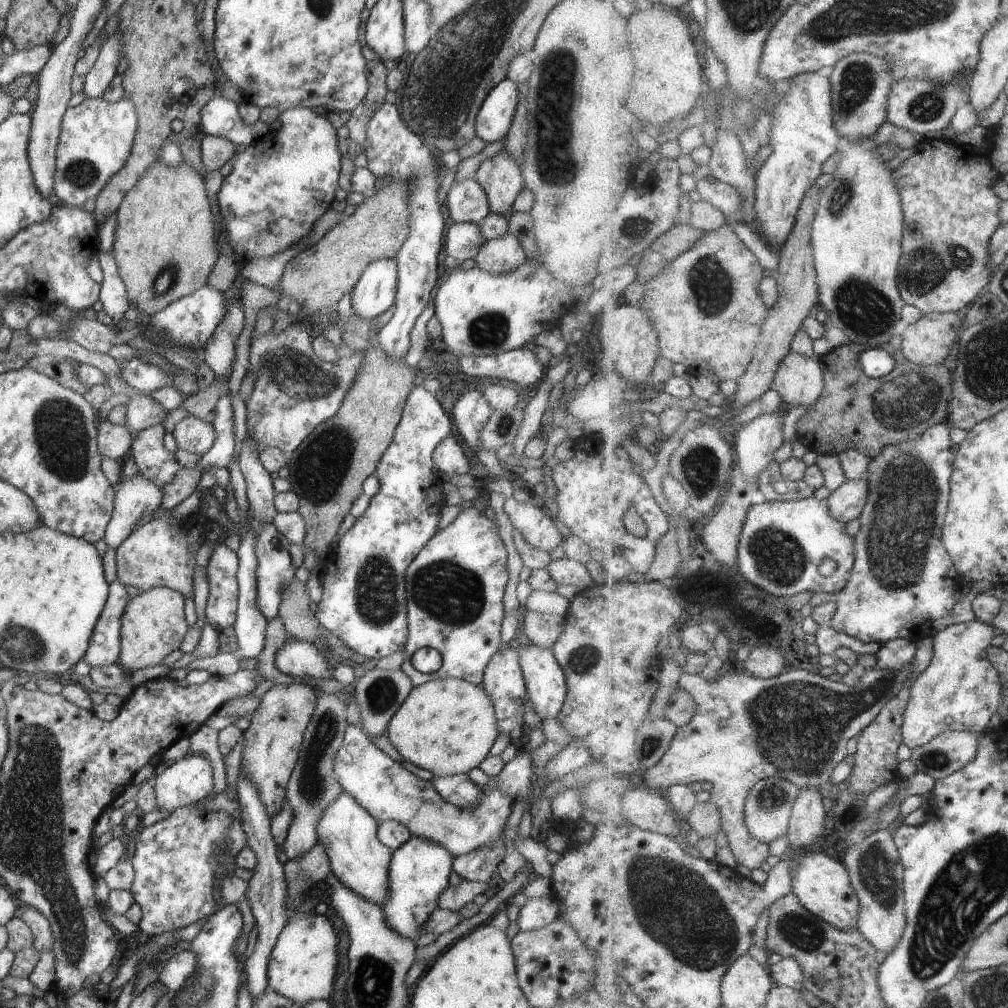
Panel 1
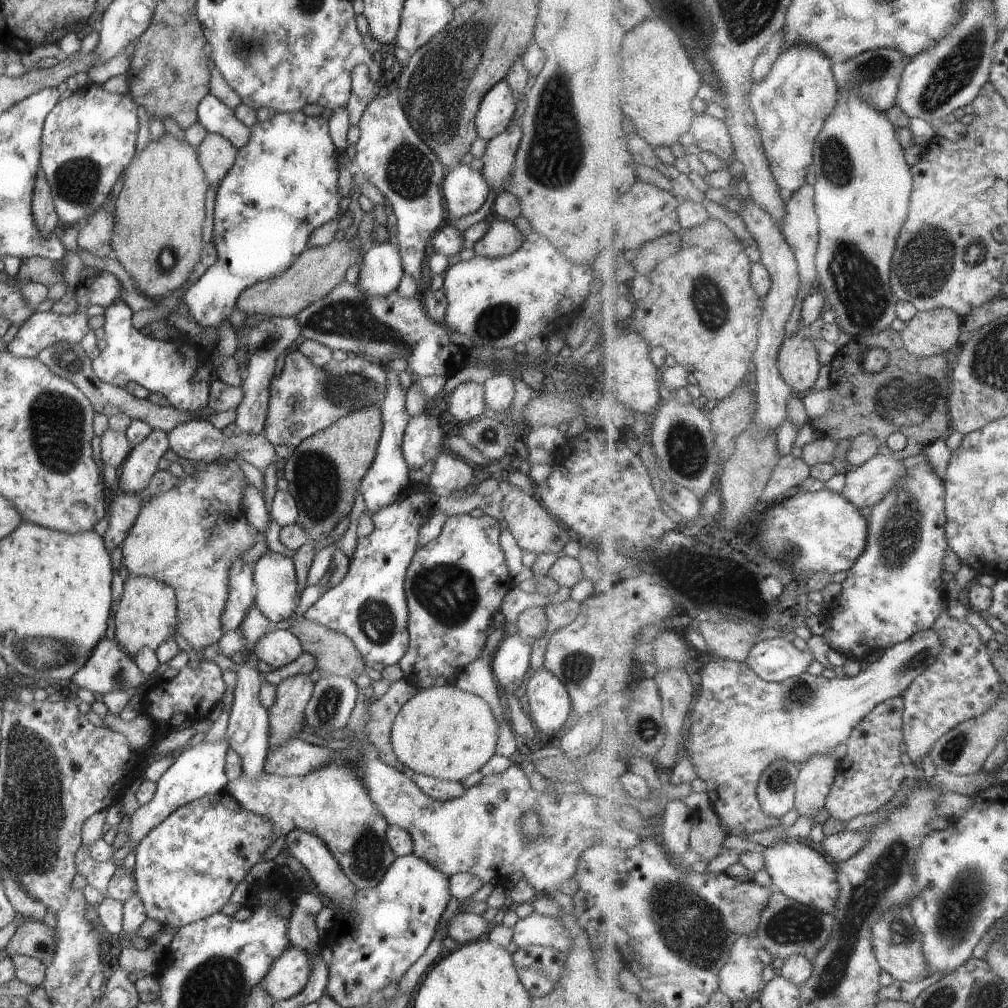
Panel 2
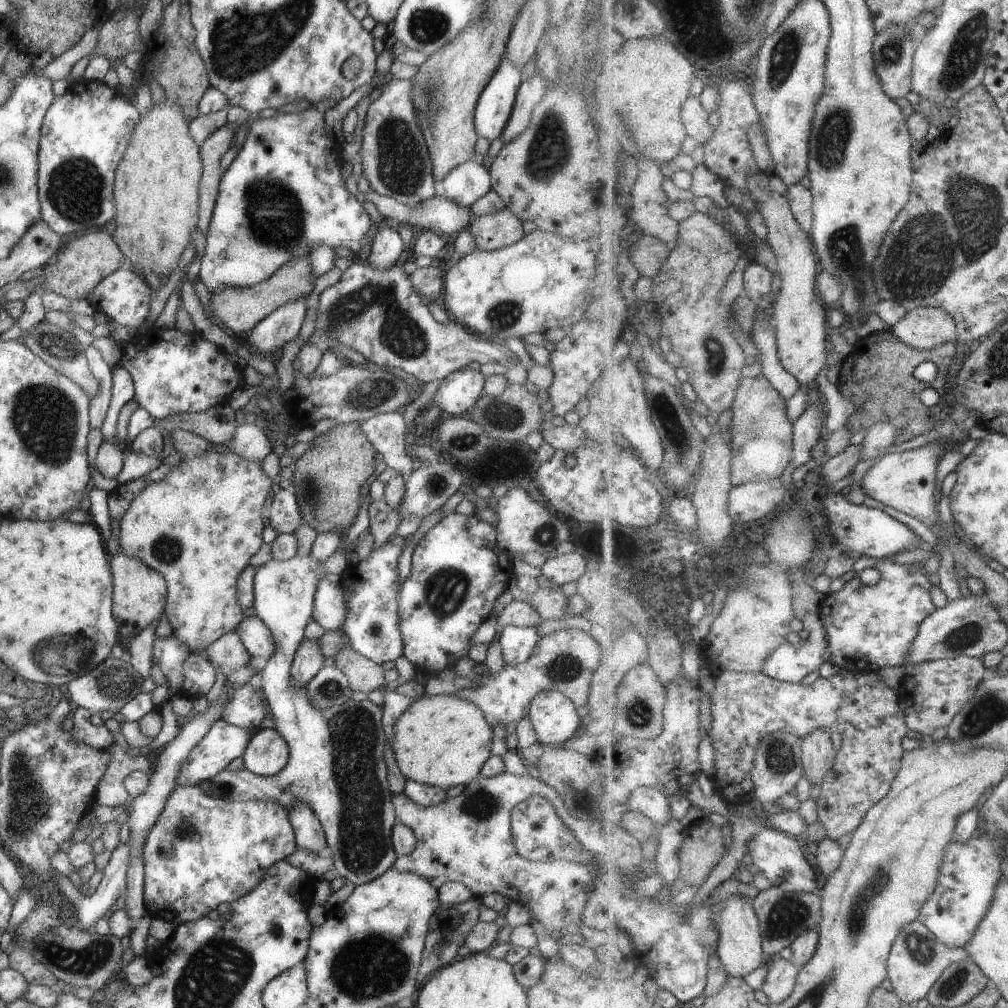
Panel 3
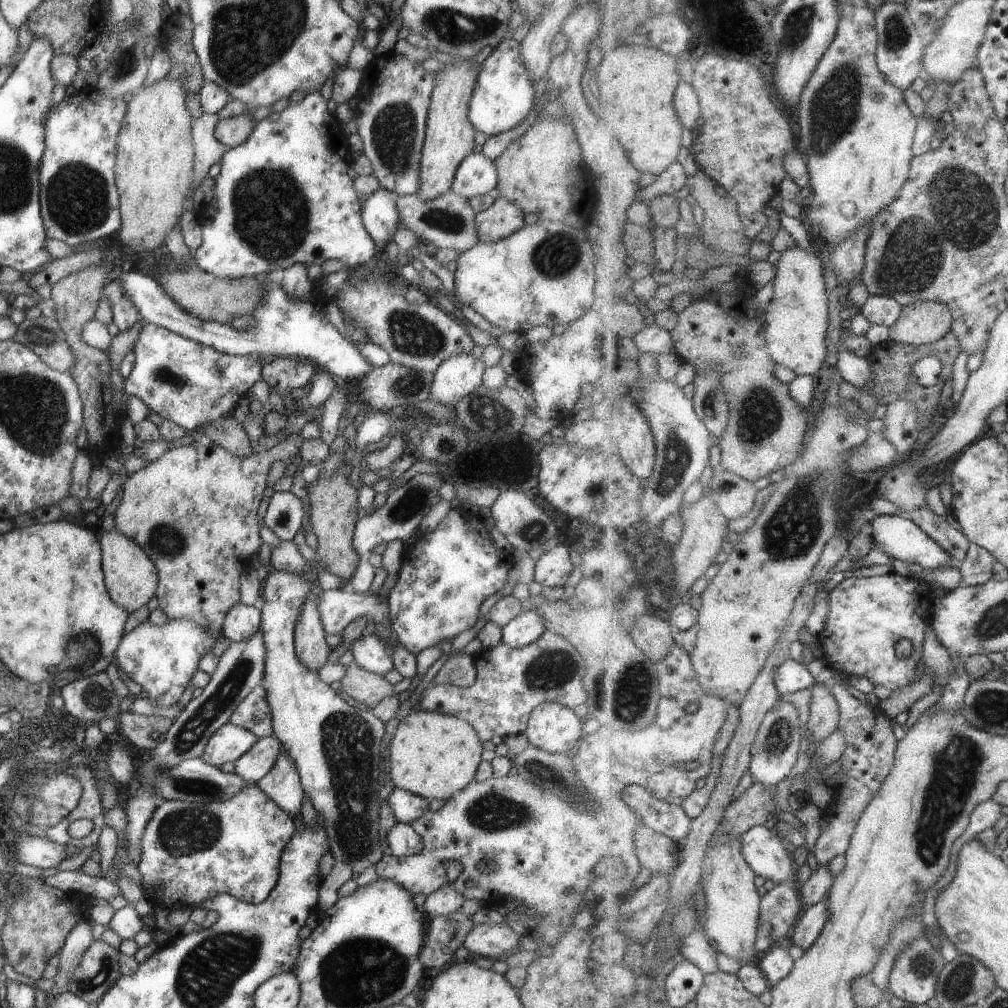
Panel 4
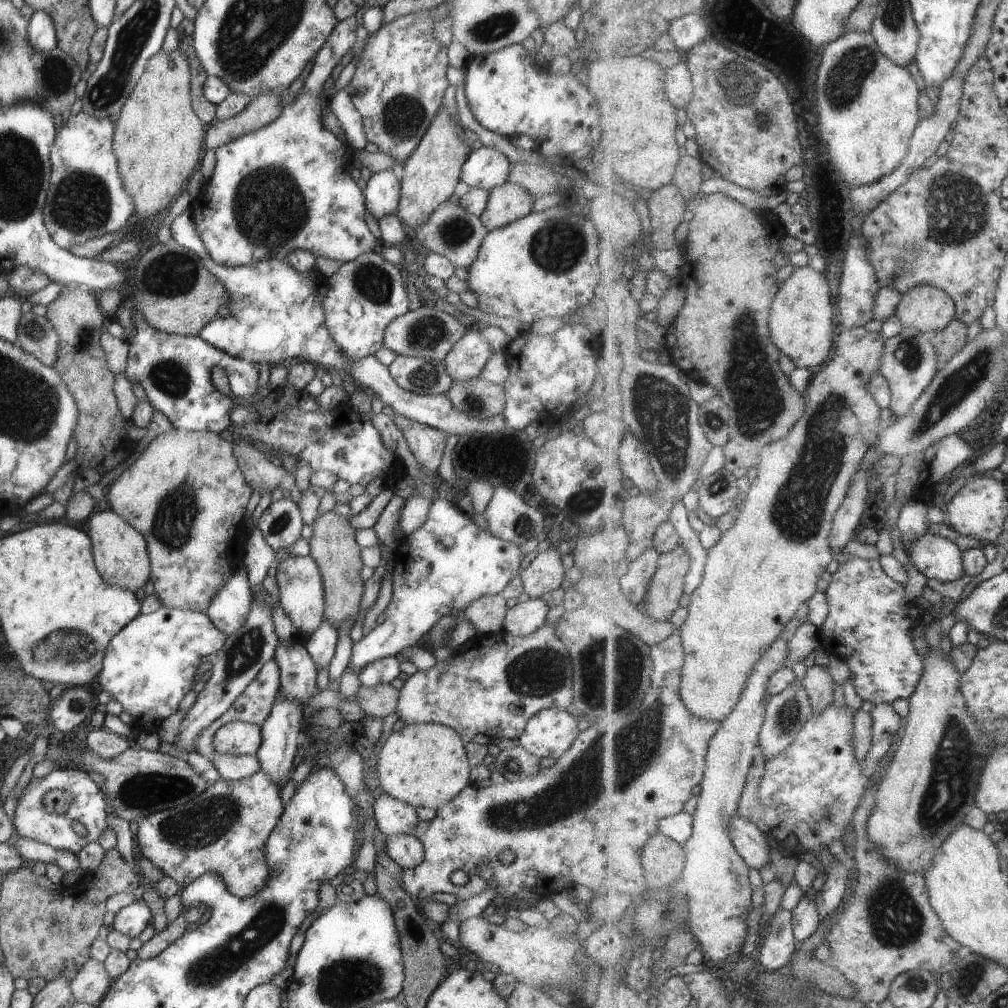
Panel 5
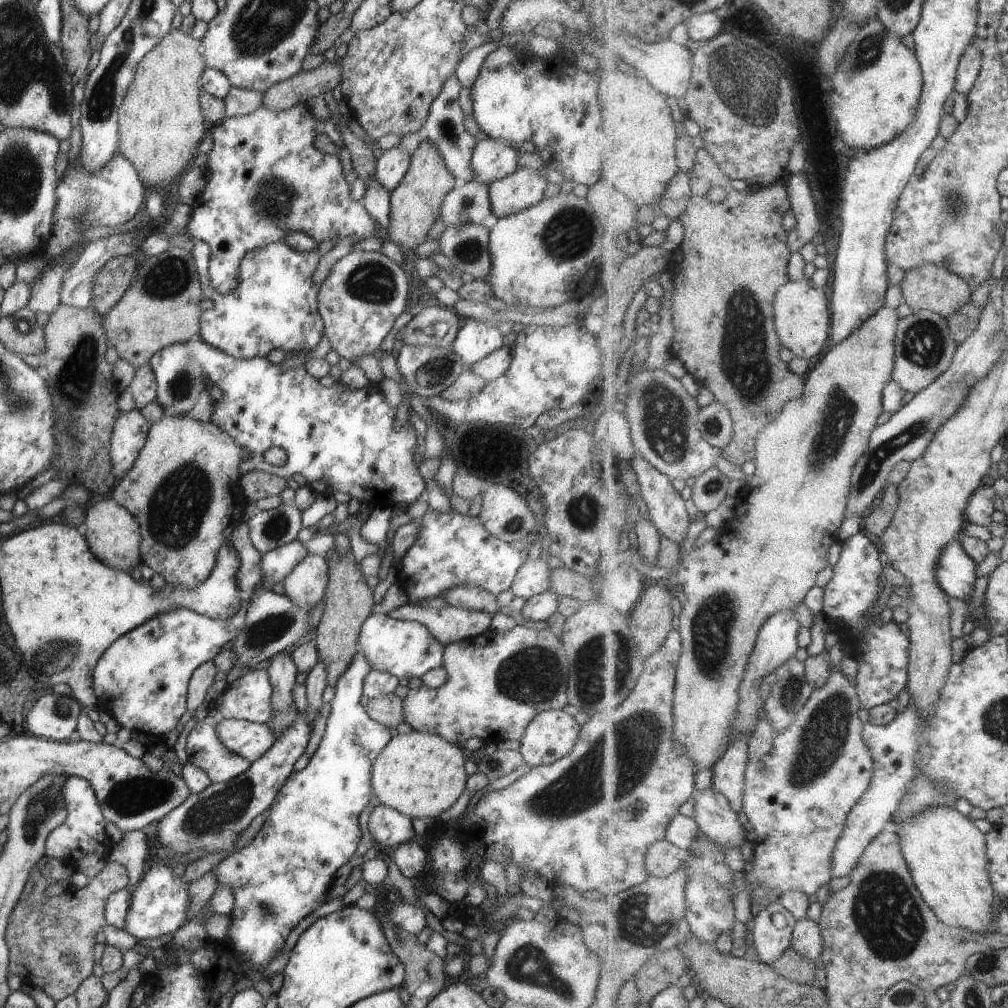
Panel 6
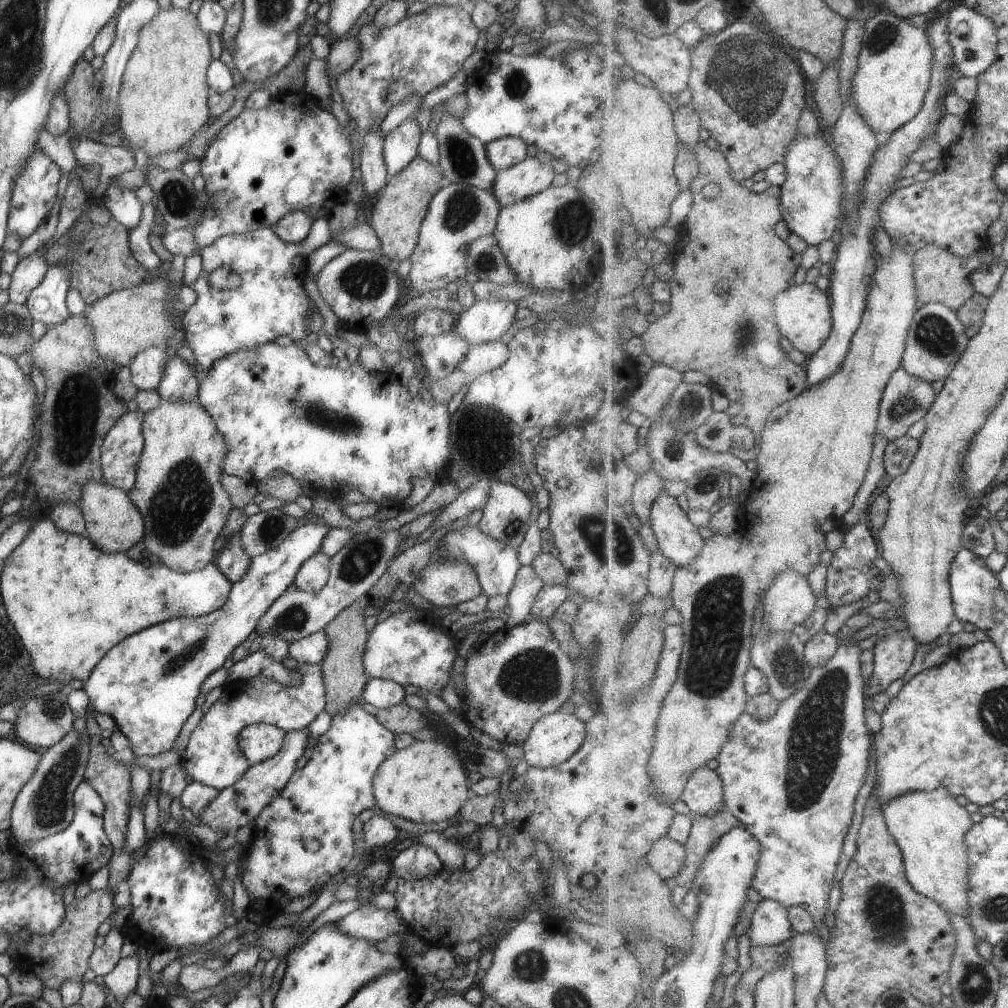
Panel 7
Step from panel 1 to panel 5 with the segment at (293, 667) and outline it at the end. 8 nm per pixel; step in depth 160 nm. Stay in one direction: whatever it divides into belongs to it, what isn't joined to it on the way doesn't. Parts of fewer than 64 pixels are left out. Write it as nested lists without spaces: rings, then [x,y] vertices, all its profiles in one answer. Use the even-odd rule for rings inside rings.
[[[241,565],[214,593],[206,615],[215,628],[227,636],[245,622],[251,600],[252,592],[246,578],[246,569]]]

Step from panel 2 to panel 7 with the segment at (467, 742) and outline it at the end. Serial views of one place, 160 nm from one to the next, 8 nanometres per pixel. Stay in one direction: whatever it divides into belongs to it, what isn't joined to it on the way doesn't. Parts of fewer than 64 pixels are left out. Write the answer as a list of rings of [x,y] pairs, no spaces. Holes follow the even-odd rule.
[[[413,740],[405,748],[395,749],[375,769],[372,780],[372,795],[374,804],[385,814],[393,814],[419,824],[433,824],[441,822],[457,814],[467,799],[466,771],[457,758],[456,752],[449,746],[443,745],[441,740],[421,741]]]

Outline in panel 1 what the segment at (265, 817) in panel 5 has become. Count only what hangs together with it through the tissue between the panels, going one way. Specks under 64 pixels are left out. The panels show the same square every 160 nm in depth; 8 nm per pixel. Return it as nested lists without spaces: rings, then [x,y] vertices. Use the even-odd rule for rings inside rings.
[[[195,805],[172,810],[165,819],[143,828],[137,836],[131,857],[134,875],[129,891],[134,902],[142,910],[137,930],[144,932],[147,938],[187,926],[217,909],[215,900],[211,897],[211,887],[213,881],[220,882],[223,870],[217,866],[213,858],[213,849],[217,846],[219,850],[228,853],[223,843],[223,836],[232,820],[223,810],[198,810]]]

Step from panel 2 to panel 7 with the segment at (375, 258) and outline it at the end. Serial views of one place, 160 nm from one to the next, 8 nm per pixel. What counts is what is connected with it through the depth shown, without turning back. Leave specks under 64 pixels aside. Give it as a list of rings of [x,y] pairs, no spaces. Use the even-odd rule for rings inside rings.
[[[411,115],[387,134],[383,141],[382,155],[389,176],[403,170],[417,156],[421,132]]]

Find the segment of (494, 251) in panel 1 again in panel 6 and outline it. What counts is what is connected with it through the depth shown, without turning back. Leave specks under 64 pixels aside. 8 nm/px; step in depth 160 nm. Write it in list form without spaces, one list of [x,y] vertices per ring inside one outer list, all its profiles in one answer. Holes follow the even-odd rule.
[[[517,167],[510,175],[488,185],[491,213],[498,219],[534,205],[543,198],[546,184],[537,170]]]

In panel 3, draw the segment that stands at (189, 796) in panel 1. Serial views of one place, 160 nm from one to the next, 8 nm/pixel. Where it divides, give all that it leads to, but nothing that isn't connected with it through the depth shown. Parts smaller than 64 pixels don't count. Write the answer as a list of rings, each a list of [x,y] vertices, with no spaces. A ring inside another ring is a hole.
[[[217,719],[185,755],[185,760],[179,767],[174,788],[195,787],[200,782],[215,776],[225,769],[231,760],[243,754],[248,740],[248,732],[245,729],[233,726],[223,719]],[[127,841],[119,844],[111,851],[110,858],[106,866],[101,870],[102,877],[99,880],[97,888],[89,895],[80,894],[76,887],[72,885],[70,880],[64,877],[63,874],[57,873],[56,870],[51,872],[51,878],[53,883],[59,885],[58,891],[68,898],[69,904],[73,904],[76,907],[77,924],[81,931],[88,931],[88,928],[96,923],[96,920],[103,917],[103,914],[108,908],[122,896],[124,898],[124,892],[126,889],[126,870],[129,862],[129,849],[130,844]]]

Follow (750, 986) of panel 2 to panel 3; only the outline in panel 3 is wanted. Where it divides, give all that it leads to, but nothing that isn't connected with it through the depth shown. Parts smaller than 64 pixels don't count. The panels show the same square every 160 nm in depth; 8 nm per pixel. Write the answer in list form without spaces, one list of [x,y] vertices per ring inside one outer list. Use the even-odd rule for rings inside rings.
[[[741,894],[732,895],[722,903],[720,912],[720,942],[717,955],[721,959],[729,977],[745,979],[747,975],[755,972],[763,962],[766,954],[762,945],[762,929],[754,899],[743,897]]]

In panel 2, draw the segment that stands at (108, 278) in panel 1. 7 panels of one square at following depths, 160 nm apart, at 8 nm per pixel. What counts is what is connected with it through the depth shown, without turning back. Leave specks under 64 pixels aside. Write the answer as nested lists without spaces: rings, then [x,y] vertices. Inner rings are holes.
[[[115,300],[104,309],[105,323],[101,328],[105,331],[103,340],[106,345],[92,360],[93,373],[99,380],[121,389],[128,383],[137,384],[149,393],[161,394],[171,407],[178,410],[198,412],[207,409],[207,380],[193,378],[201,364],[198,362],[195,344],[177,339],[164,342],[141,334],[132,328],[132,311],[122,300]]]

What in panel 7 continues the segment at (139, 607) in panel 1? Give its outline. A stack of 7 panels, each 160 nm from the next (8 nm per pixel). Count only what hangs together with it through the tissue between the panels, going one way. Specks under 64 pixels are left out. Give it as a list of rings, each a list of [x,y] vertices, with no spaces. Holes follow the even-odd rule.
[[[97,480],[87,481],[81,489],[81,496],[77,506],[80,508],[84,520],[84,532],[93,546],[104,553],[125,553],[131,546],[142,540],[144,524],[138,508],[129,500],[126,492]]]

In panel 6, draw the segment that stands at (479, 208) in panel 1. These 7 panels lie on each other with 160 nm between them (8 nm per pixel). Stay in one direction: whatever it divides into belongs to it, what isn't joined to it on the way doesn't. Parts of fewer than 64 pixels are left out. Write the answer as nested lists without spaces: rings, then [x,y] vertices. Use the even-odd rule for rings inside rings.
[[[481,140],[472,148],[470,168],[474,174],[473,180],[489,185],[497,179],[510,175],[516,168],[517,152],[514,148],[505,146],[501,140]]]

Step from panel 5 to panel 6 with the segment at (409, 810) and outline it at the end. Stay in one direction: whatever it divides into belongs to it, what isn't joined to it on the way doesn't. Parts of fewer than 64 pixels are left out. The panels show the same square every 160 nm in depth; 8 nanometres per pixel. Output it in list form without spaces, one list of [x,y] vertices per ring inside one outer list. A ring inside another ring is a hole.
[[[381,804],[373,807],[368,817],[368,832],[379,848],[394,848],[399,843],[411,841],[414,835],[409,817]]]

